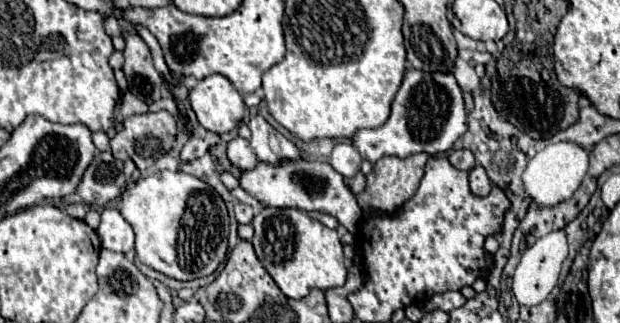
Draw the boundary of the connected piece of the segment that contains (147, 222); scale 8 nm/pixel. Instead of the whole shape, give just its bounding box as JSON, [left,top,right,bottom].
[120,171,226,281]

